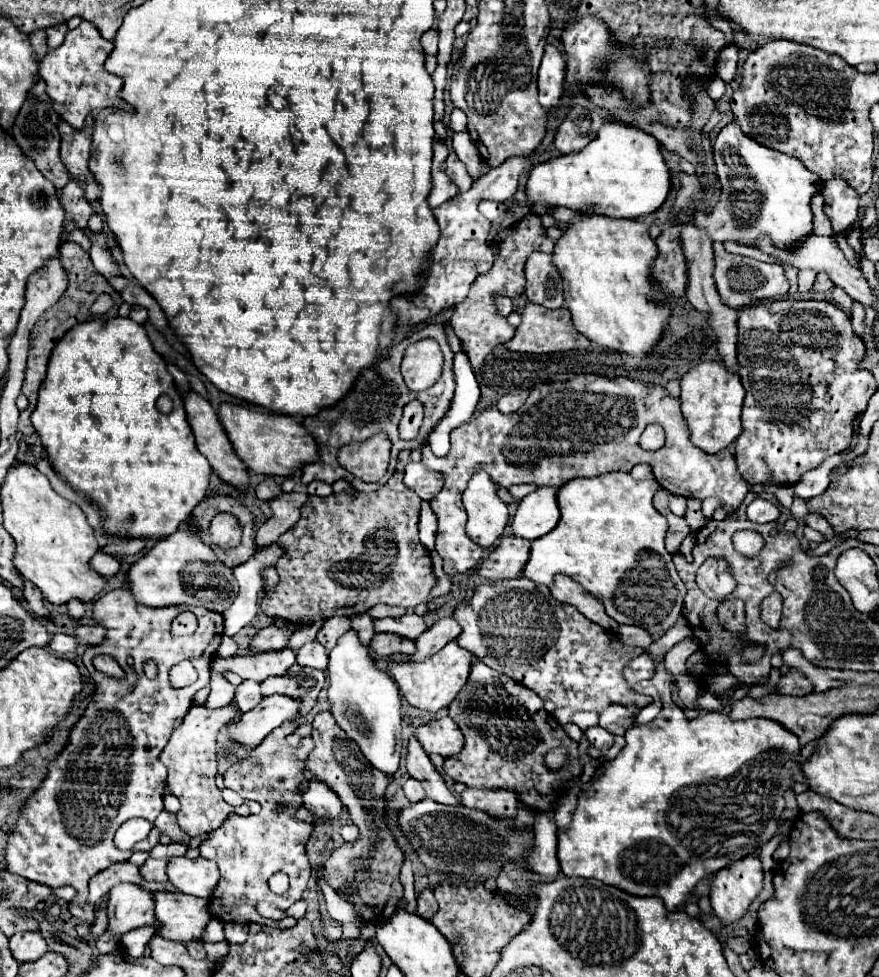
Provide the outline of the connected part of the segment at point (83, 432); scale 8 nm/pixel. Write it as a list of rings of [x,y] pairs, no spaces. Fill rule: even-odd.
[[[116,317],[116,319],[110,319],[110,321],[86,321],[86,323],[80,323],[76,327],[72,327],[64,339],[54,347],[52,351],[52,357],[50,357],[50,363],[48,363],[48,375],[46,379],[42,381],[40,385],[40,395],[38,395],[38,405],[32,413],[32,425],[36,429],[36,433],[40,435],[40,441],[48,453],[48,461],[52,465],[52,469],[56,471],[56,475],[68,483],[74,491],[82,493],[84,497],[92,499],[96,505],[98,505],[98,511],[102,513],[102,529],[104,529],[104,535],[108,539],[122,539],[122,541],[130,541],[130,539],[160,539],[160,537],[168,537],[172,535],[174,531],[178,531],[180,523],[184,519],[190,517],[192,509],[204,499],[206,495],[206,487],[208,487],[208,479],[210,479],[210,465],[206,461],[206,457],[196,449],[196,441],[194,441],[194,435],[192,435],[192,429],[186,421],[186,411],[184,411],[184,403],[180,399],[180,393],[174,385],[174,379],[172,375],[168,373],[166,369],[166,363],[164,359],[154,351],[144,327],[140,323],[134,323],[132,319],[122,319],[122,317]],[[166,393],[172,397],[174,401],[174,409],[172,413],[164,415],[156,409],[156,399]]]

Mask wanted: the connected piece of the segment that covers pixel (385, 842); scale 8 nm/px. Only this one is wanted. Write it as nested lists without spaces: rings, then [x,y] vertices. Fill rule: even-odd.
[[[322,711],[314,717],[312,739],[314,739],[314,751],[310,753],[310,759],[306,759],[306,771],[302,771],[302,777],[308,781],[322,779],[332,791],[336,791],[340,801],[348,807],[354,825],[360,827],[358,841],[344,843],[328,857],[328,861],[324,863],[324,877],[332,889],[354,885],[358,893],[350,897],[350,903],[354,903],[360,913],[362,913],[362,905],[384,907],[388,903],[392,903],[392,913],[394,913],[396,899],[404,895],[404,887],[398,879],[400,867],[404,863],[404,853],[394,843],[388,831],[386,811],[380,805],[378,807],[372,805],[374,799],[384,799],[384,793],[388,787],[388,775],[372,767],[370,761],[366,761],[360,747],[346,735],[346,731],[338,727],[338,723],[334,723],[334,715],[330,715],[330,711]],[[360,869],[370,873],[370,881],[372,881],[370,885],[356,885],[356,871]]]

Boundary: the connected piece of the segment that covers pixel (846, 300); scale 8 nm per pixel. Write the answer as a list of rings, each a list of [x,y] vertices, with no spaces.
[[[838,285],[832,287],[832,297],[834,297],[834,301],[836,301],[838,305],[842,305],[846,311],[850,311],[852,299],[850,299],[850,295],[846,295],[846,291],[842,291]]]

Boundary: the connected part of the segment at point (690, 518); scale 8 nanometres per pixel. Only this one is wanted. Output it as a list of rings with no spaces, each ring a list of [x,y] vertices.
[[[690,499],[690,501],[688,501],[686,521],[688,521],[690,529],[694,529],[694,531],[704,527],[704,515],[700,513],[700,505],[702,505],[702,501],[698,501],[698,499]]]

